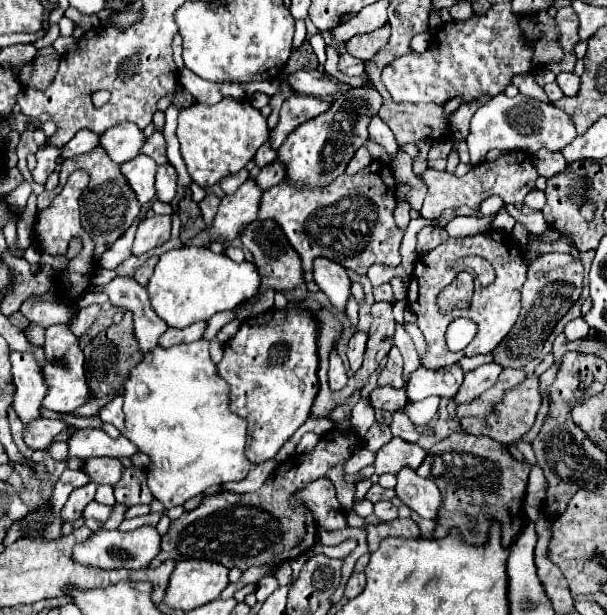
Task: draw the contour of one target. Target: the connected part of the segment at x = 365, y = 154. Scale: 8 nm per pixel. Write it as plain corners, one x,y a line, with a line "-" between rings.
361,146
357,152
355,152
355,156
351,158
351,162
349,162
349,166
347,166
347,170
345,170
345,174
349,174
349,176
353,176
353,174
357,174
359,170
363,170
363,168
367,168
369,164
373,162
373,158
371,158
371,154
369,154
369,150
365,148
365,146

